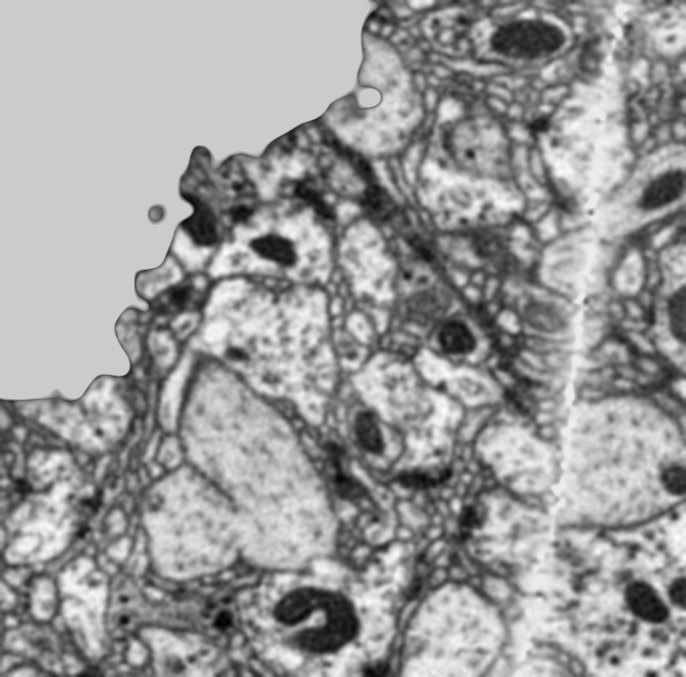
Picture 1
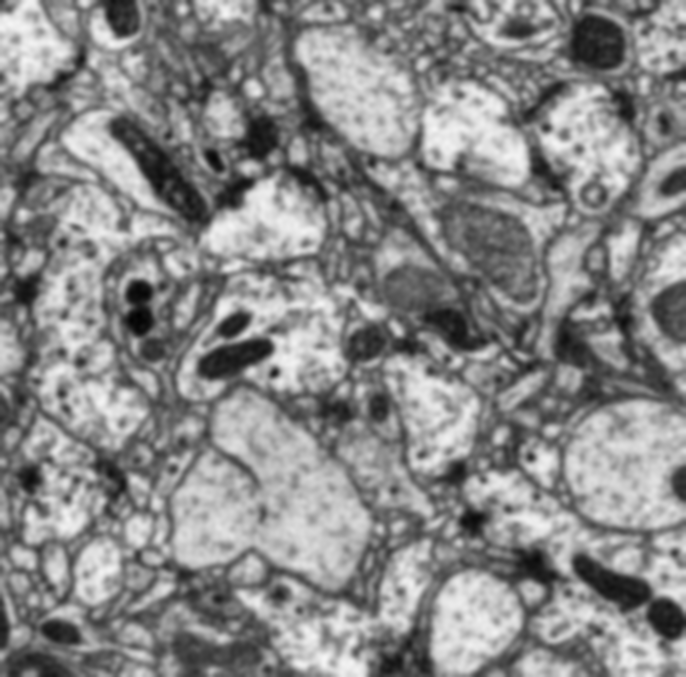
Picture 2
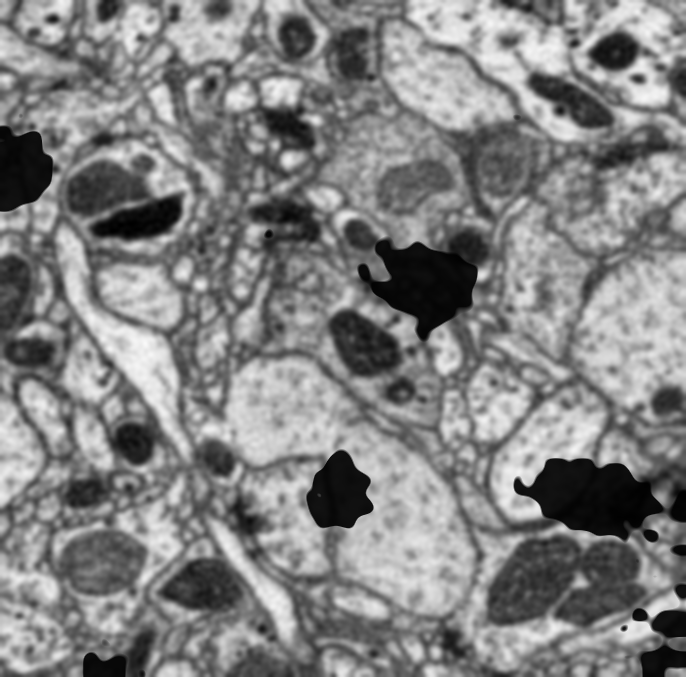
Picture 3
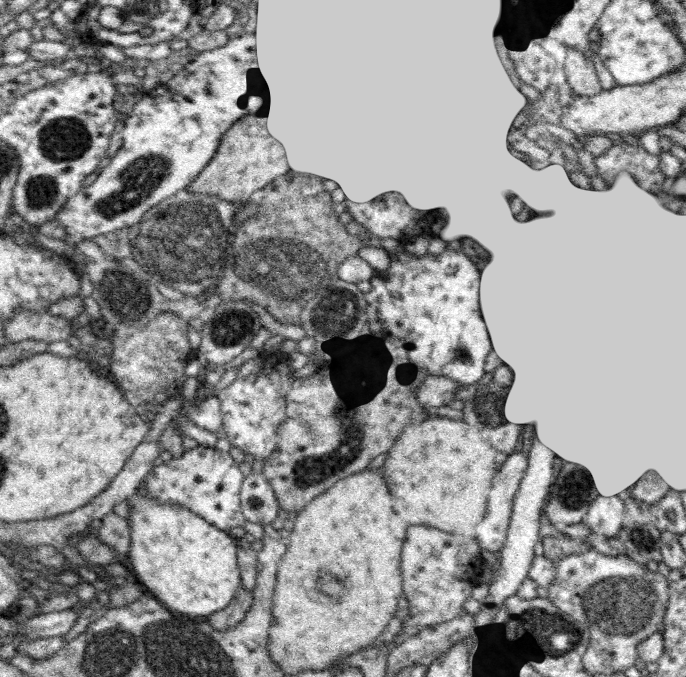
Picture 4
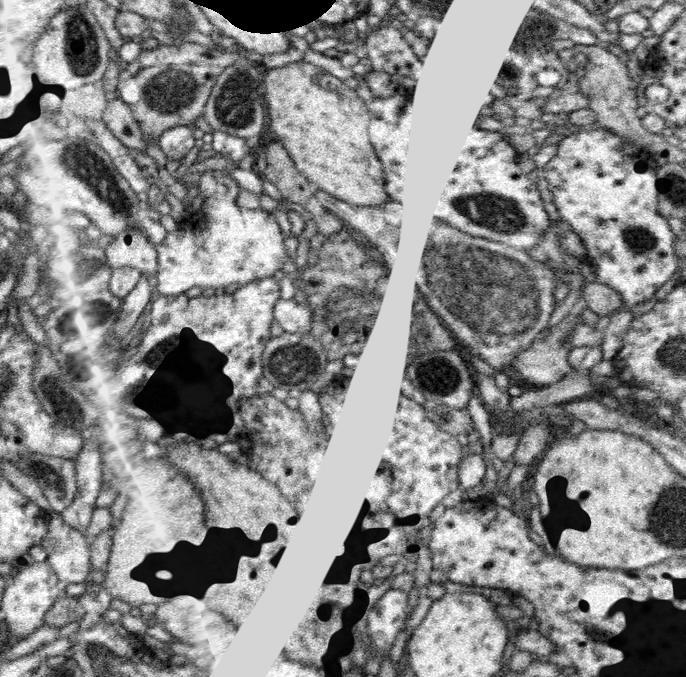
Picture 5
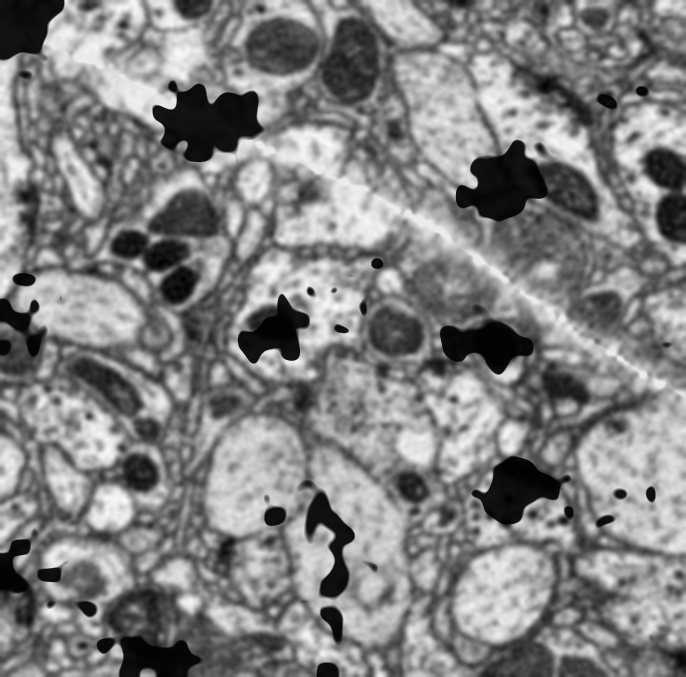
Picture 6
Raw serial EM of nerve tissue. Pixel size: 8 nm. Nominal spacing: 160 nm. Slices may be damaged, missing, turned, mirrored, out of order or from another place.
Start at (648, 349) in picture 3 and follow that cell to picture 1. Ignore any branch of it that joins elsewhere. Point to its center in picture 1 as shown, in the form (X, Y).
(615, 462)

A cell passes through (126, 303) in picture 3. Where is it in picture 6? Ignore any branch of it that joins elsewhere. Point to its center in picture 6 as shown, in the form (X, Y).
(82, 308)

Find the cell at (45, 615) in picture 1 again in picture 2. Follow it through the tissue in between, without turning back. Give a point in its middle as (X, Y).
(55, 563)

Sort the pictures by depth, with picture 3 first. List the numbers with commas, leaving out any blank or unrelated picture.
3, 4, 6, 5, 2, 1

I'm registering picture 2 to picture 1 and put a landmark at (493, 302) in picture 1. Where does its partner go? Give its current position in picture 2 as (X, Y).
(482, 290)

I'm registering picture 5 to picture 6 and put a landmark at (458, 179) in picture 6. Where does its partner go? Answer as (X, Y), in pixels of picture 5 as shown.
(360, 204)

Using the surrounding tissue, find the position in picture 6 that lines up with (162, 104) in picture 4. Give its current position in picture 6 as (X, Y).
(571, 120)

